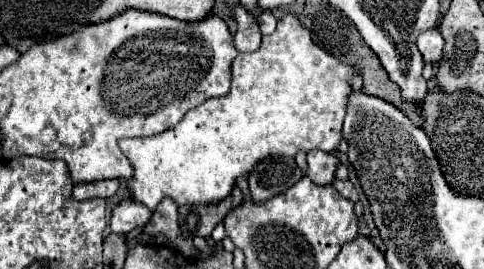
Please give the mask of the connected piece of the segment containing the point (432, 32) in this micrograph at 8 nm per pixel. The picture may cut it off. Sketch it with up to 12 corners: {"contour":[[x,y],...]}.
{"contour":[[436,28],[418,36],[424,62],[442,58],[444,38]]}

